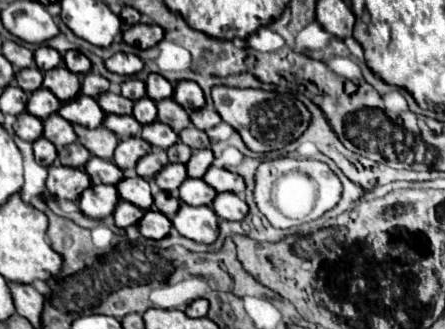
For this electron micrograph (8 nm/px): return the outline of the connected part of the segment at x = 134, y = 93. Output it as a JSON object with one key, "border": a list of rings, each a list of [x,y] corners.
{"border":[[[129,78],[129,80],[125,80],[121,84],[121,94],[135,102],[135,100],[145,96],[145,84],[141,80],[137,80],[137,78]]]}

